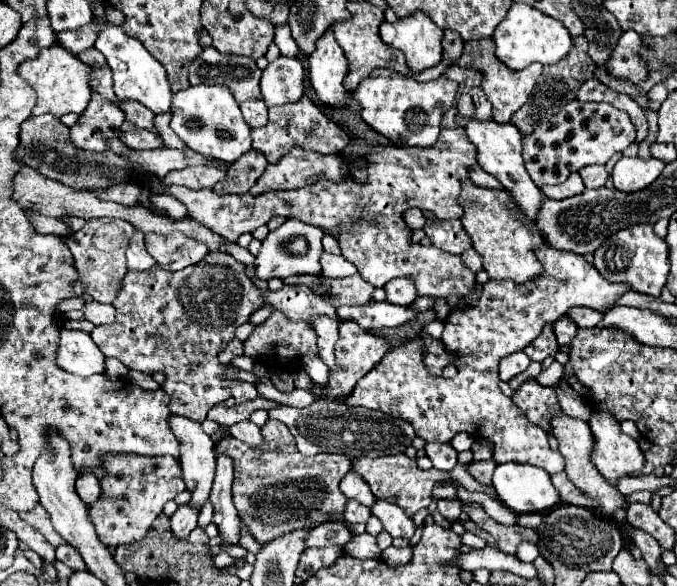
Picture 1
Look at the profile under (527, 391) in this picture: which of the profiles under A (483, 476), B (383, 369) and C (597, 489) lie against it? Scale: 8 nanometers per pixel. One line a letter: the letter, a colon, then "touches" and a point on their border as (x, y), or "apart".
A: apart
B: touches (528, 418)
C: touches (552, 420)

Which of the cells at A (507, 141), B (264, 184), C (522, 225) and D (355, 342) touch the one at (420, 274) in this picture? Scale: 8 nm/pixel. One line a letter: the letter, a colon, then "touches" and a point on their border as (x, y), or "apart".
A: touches (472, 143)
B: touches (298, 187)
C: touches (459, 197)
D: apart

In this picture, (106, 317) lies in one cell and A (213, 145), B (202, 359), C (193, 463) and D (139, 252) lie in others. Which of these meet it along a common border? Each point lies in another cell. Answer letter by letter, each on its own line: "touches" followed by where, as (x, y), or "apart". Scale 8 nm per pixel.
A: apart
B: touches (114, 317)
C: apart
D: apart

